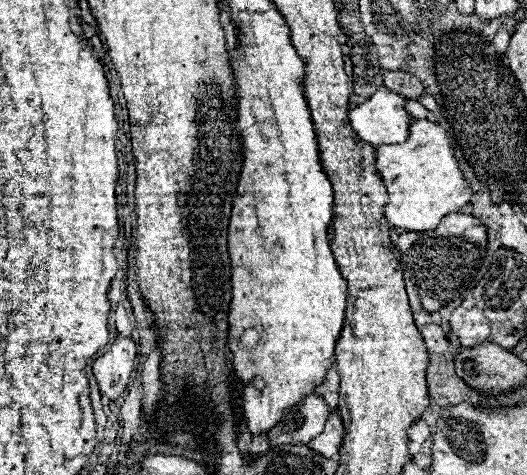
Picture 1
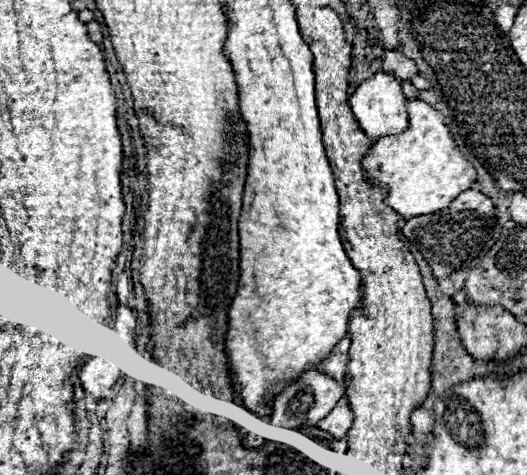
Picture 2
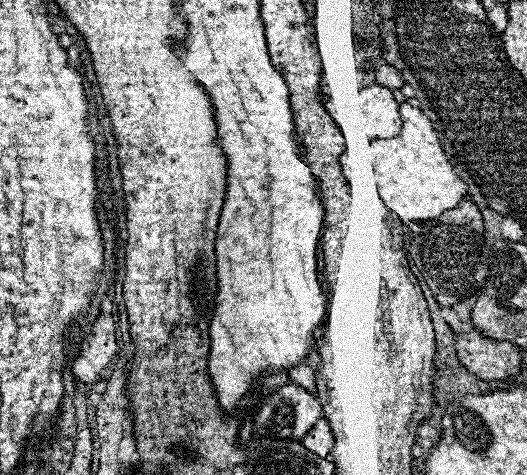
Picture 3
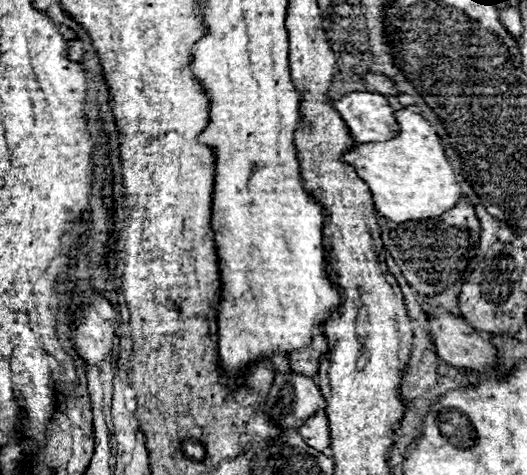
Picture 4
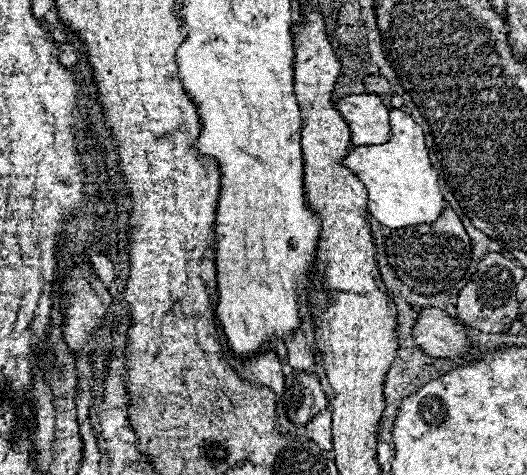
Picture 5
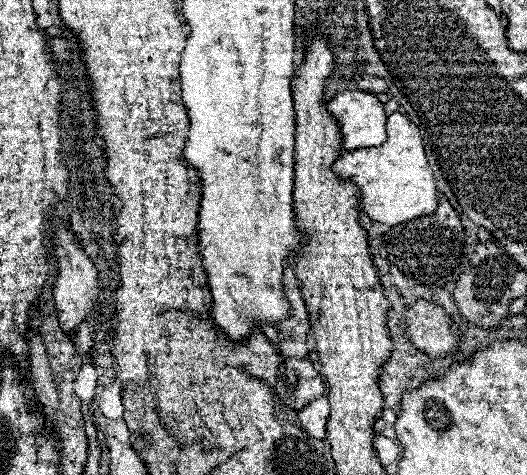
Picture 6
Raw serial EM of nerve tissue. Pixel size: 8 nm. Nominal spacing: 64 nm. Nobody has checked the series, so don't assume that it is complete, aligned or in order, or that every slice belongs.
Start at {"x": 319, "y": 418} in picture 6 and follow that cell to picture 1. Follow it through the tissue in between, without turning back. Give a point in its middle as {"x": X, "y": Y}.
{"x": 328, "y": 444}

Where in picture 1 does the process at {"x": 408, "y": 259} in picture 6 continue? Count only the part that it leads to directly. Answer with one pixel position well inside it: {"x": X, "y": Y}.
{"x": 444, "y": 263}

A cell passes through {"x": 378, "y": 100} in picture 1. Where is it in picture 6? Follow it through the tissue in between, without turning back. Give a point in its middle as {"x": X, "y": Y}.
{"x": 362, "y": 118}

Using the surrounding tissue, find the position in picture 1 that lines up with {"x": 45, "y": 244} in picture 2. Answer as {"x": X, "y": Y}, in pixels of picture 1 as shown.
{"x": 38, "y": 274}

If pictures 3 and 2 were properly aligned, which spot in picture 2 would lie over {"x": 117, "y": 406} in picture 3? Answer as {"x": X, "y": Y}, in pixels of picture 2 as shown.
{"x": 124, "y": 407}

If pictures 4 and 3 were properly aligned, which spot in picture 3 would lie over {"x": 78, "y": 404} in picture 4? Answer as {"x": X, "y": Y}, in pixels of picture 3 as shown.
{"x": 54, "y": 415}

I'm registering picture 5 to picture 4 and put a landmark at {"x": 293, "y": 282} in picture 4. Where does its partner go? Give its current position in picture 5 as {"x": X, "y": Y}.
{"x": 291, "y": 282}

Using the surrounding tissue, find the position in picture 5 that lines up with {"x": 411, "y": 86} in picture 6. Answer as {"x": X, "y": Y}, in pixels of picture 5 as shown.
{"x": 412, "y": 86}

